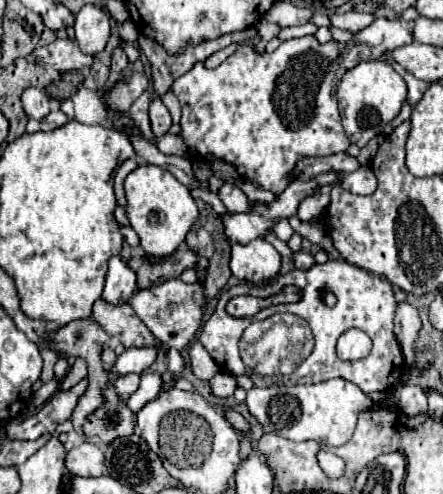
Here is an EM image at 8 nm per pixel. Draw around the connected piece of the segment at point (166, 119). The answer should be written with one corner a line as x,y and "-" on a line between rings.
160,98
152,100
152,104
150,104
150,124
152,124
152,132
156,136
168,134
168,130
172,126
170,112
168,112
168,108
164,106
164,102

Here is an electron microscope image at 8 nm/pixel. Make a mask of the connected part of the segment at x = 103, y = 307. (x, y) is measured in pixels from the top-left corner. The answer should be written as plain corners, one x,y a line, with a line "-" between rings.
102,298
94,302
92,306
92,318
112,336
120,338
120,342
124,344
124,348
132,348
132,346
148,346
148,344
156,344
162,350
168,350
168,346
160,344
148,328
144,328
144,322
138,320
138,316
134,314
132,306
126,304
108,304

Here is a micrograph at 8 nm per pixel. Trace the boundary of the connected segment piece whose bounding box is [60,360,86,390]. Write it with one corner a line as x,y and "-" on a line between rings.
76,360
74,366
70,368
70,372
66,374
66,378
60,382
60,390
70,390
72,386
76,386
76,382
80,382
86,376
86,362
84,360

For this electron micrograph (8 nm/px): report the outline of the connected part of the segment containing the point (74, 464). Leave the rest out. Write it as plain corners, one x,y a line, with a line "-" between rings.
84,442
66,456
66,468
74,476
102,476
104,474
104,452
90,442

